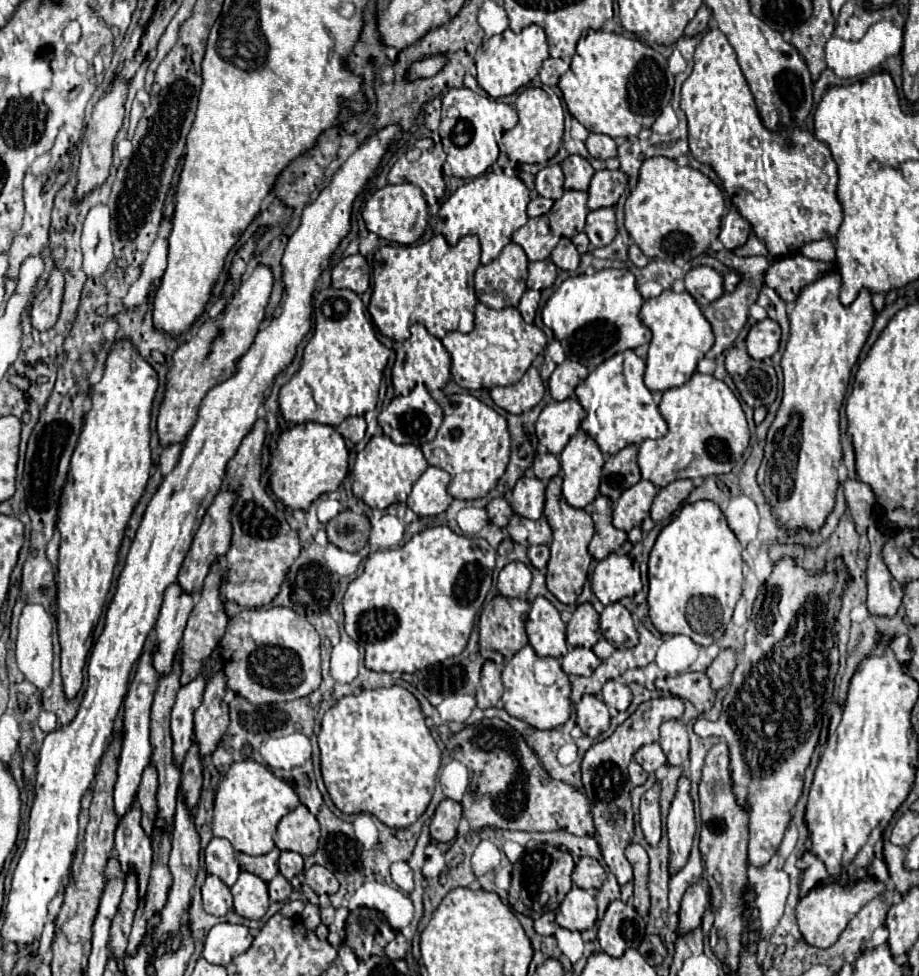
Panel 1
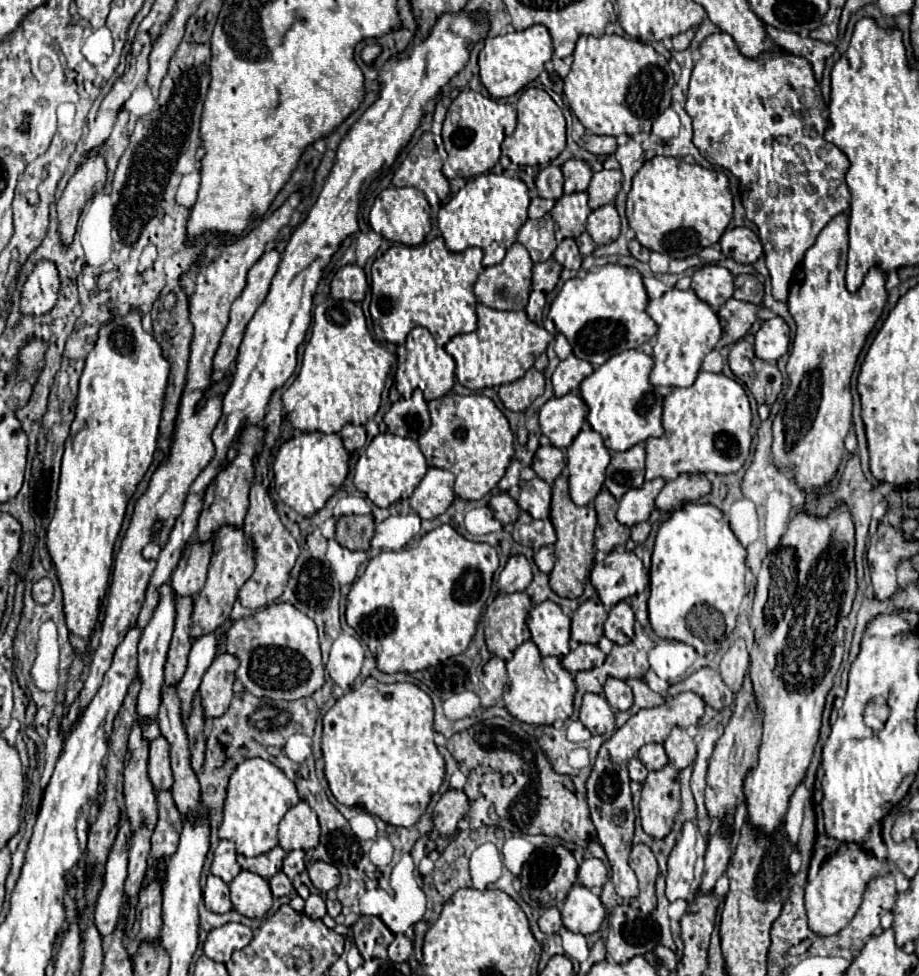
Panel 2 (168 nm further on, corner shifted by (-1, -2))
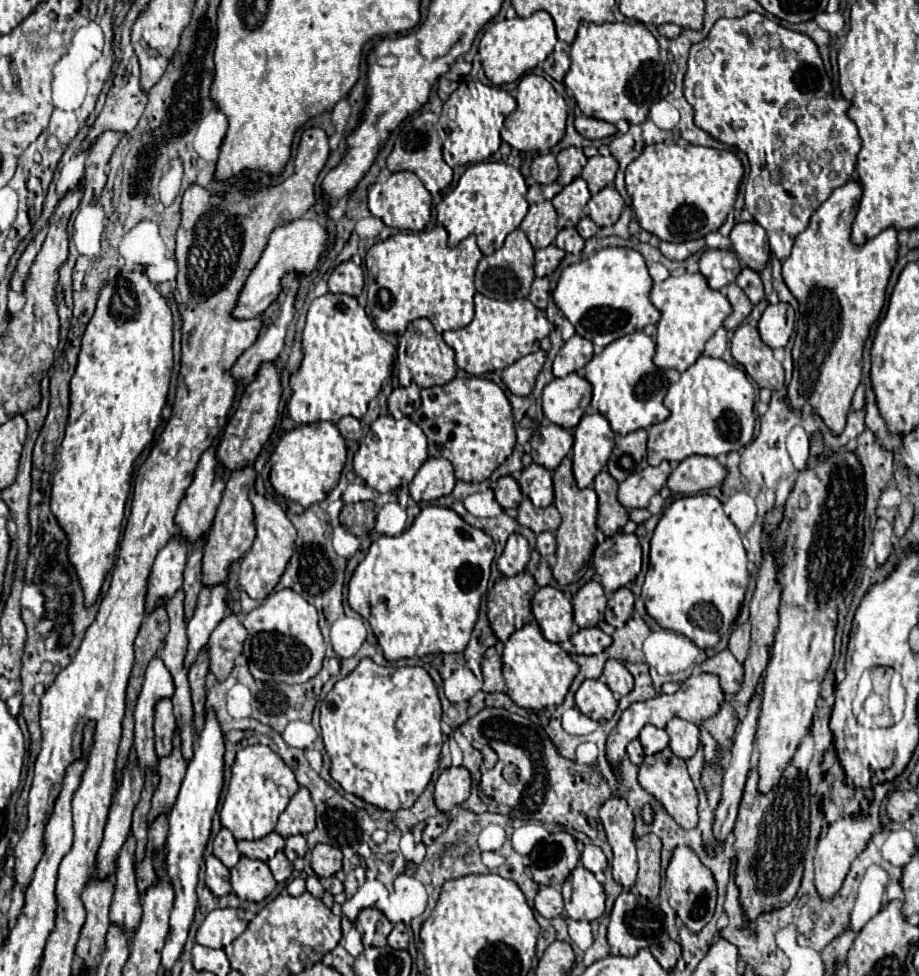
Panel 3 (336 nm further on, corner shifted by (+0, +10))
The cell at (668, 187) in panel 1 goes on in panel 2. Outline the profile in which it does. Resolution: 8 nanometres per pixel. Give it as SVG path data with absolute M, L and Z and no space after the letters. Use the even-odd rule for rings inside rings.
M655 156L633 176L633 186L627 194L627 220L641 246L653 252L671 258L699 254L703 248L717 244L721 234L733 222L729 178L719 170L687 164L679 158Z

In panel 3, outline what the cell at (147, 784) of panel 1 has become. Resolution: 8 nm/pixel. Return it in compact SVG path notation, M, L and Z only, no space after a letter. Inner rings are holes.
M160 700L156 704L156 720L154 720L154 732L156 732L156 756L164 758L172 754L172 736L176 732L176 718L172 712L172 702Z

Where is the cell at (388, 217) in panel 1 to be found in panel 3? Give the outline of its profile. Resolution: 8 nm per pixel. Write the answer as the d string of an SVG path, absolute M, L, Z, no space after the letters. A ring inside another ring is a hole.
M396 172L386 182L376 182L368 192L368 208L372 216L380 218L386 226L400 230L422 230L430 220L432 196L412 172Z

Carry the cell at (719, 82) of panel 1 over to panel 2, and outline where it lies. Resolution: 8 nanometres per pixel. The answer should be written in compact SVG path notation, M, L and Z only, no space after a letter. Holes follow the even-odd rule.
M717 32L705 38L699 46L699 54L701 56L695 62L685 104L685 110L693 120L693 144L713 166L727 168L739 178L743 186L741 196L745 218L757 226L763 242L765 262L771 272L773 296L785 302L793 272L801 264L801 256L813 246L813 240L817 240L821 228L825 228L833 216L849 210L851 194L845 182L849 160L837 146L823 138L831 124L809 60L781 48L775 48L773 54L763 52L755 58L743 56L737 42L727 32Z

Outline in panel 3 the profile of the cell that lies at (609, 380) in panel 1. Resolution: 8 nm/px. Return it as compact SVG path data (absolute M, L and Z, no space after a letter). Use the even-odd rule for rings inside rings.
M634 332L610 342L584 366L584 378L592 386L592 408L600 412L616 434L628 434L638 428L648 428L670 416L662 400L668 380L662 370L652 364L656 342L644 332Z

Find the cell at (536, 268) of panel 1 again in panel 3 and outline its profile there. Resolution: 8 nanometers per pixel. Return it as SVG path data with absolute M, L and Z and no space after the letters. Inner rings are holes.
M554 244L536 250L536 264L534 264L536 276L538 276L538 278L550 276L550 274L558 268L558 264L562 262L562 258L564 258L564 250L560 250L560 248L554 246Z

